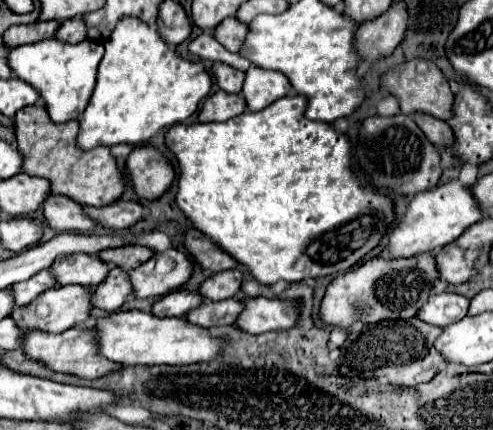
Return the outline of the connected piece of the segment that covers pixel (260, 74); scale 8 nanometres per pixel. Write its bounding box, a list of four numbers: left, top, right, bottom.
[242,67,292,111]

